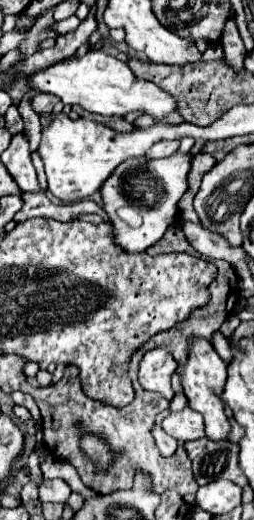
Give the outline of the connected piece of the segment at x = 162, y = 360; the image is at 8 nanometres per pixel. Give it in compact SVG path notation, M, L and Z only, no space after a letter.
M152 349L140 361L140 371L138 371L140 385L146 391L156 391L162 397L166 397L168 401L172 401L174 391L172 391L170 379L174 375L176 367L178 367L178 363L174 361L170 351L166 351L166 349Z

